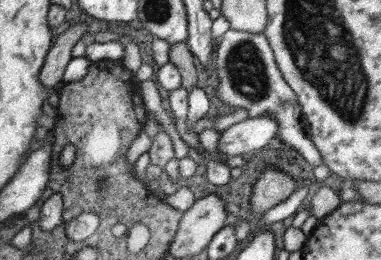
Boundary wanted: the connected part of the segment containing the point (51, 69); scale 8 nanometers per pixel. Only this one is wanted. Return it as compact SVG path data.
M77 23L77 25L67 27L65 31L59 32L59 36L44 57L43 69L41 69L41 75L39 75L41 86L49 88L62 82L61 75L65 71L65 65L72 58L71 49L73 49L73 45L76 45L75 43L86 43L89 40L85 36L87 27L85 23Z

